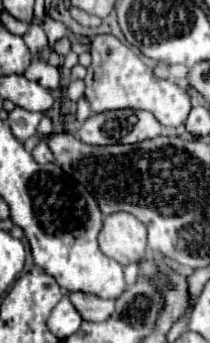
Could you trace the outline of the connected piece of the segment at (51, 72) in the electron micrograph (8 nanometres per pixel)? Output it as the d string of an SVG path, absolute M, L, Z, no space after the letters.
M33 58L31 60L31 66L25 70L25 76L27 76L27 80L37 82L37 84L41 84L47 90L55 90L59 86L59 80L61 80L59 68L49 66L41 58Z

